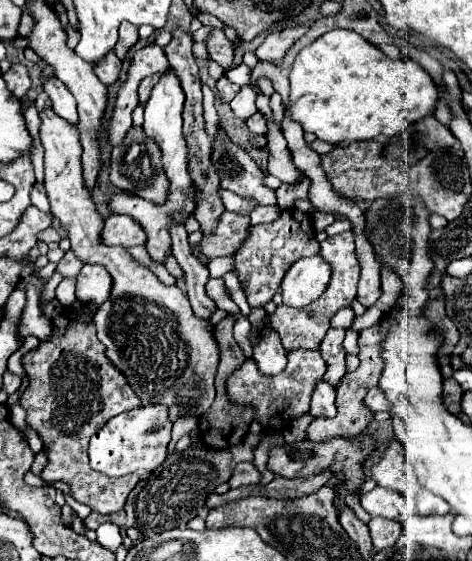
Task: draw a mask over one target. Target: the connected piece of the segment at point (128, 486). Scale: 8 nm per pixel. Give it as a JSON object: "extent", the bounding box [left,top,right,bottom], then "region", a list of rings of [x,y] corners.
{"extent":[19,316,143,516],"region":[[[61,316],[53,324],[53,338],[41,342],[23,356],[31,384],[19,404],[27,410],[27,422],[41,436],[43,450],[47,452],[47,466],[41,478],[45,482],[61,480],[69,484],[77,502],[89,506],[93,512],[109,516],[123,508],[139,478],[137,474],[125,478],[105,478],[97,474],[87,458],[89,438],[101,430],[105,420],[137,408],[143,402],[125,382],[125,376],[105,358],[105,348],[97,338],[93,322],[89,322],[89,326],[77,326],[71,318]]]}

